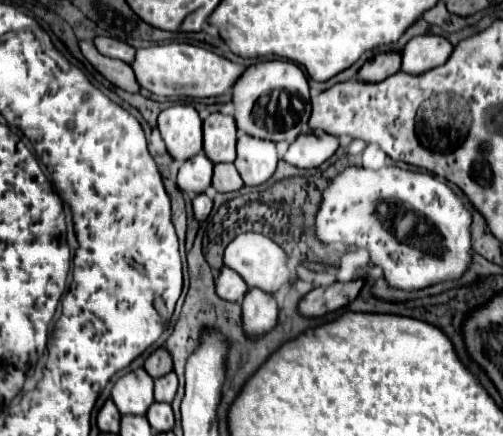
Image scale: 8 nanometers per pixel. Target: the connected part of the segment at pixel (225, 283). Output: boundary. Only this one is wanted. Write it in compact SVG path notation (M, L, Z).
M222 267L218 271L218 277L214 279L214 283L216 283L218 297L222 297L226 301L242 301L242 297L246 295L246 289L248 289L244 279L228 267Z

